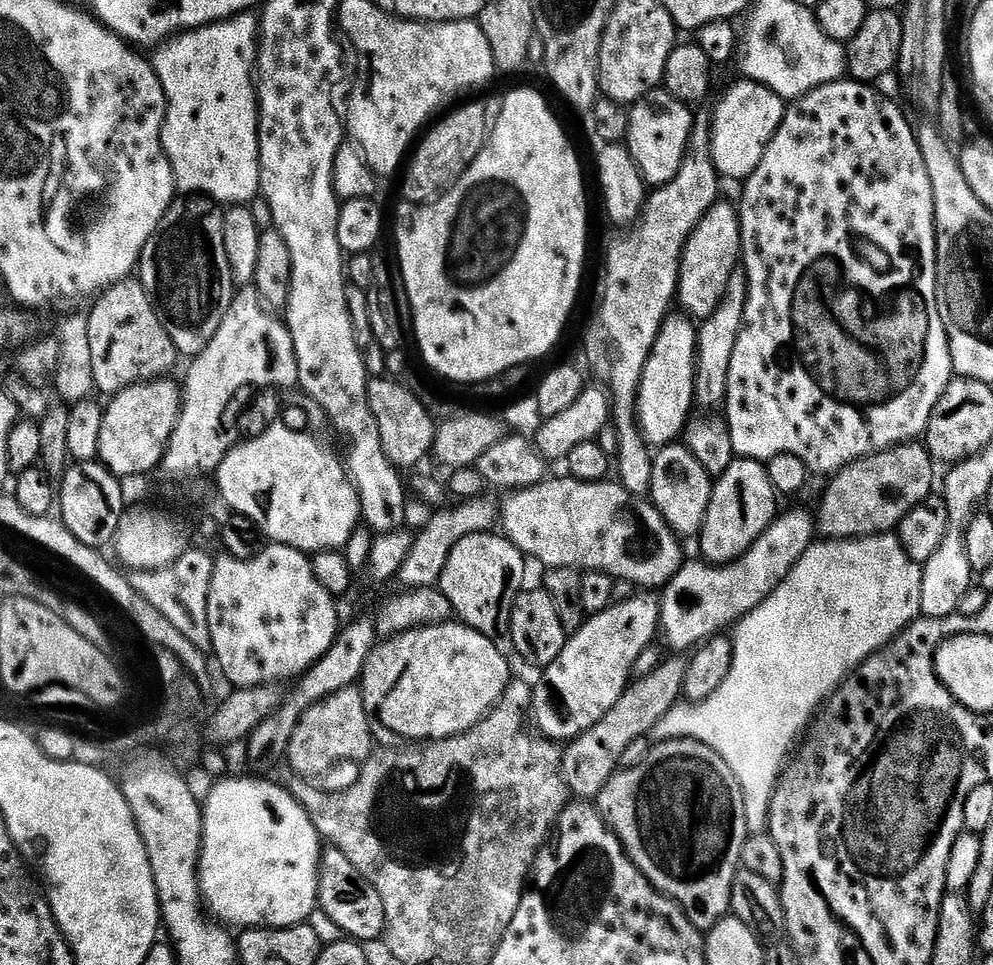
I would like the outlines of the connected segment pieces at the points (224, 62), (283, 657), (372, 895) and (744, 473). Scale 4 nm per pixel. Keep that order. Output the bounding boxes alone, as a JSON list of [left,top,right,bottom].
[[150,14,260,206],[208,543,342,689],[318,846,384,942],[698,458,778,564]]

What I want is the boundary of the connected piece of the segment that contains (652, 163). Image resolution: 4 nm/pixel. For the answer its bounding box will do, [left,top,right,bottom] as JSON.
[626,90,694,185]

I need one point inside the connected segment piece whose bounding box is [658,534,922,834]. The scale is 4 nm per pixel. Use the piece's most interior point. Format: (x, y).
(844, 600)

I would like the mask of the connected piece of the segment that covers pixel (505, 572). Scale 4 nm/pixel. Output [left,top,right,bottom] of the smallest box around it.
[438,532,524,637]

